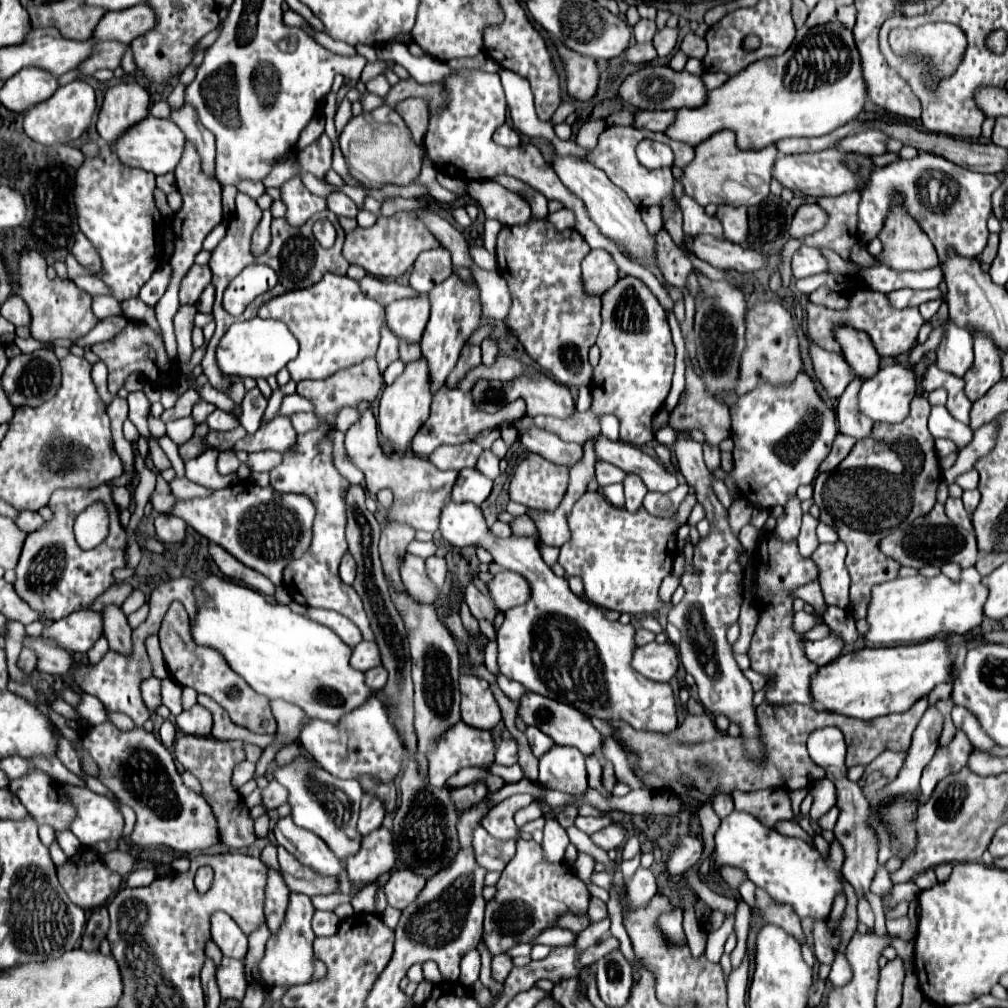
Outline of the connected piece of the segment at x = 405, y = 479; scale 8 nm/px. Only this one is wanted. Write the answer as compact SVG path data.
M367 409L361 415L361 421L355 423L347 431L345 447L347 447L347 453L351 455L353 463L365 473L367 487L389 487L393 491L395 499L393 499L391 509L385 511L385 525L407 523L417 531L431 531L431 533L437 531L437 527L439 527L437 515L439 515L445 499L451 495L453 483L457 479L457 471L441 471L435 465L431 465L429 459L423 459L417 455L407 455L405 461L397 461L395 457L385 457L385 453L379 447L377 423L375 423L371 409Z

